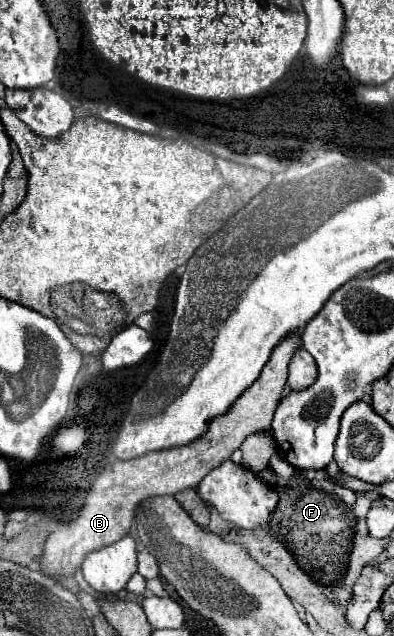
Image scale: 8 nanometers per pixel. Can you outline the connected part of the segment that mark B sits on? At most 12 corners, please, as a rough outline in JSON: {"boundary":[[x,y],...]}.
{"boundary":[[293,331],[201,441],[109,463],[39,559],[55,581],[131,531],[143,501],[197,489],[267,431],[301,349]]}

